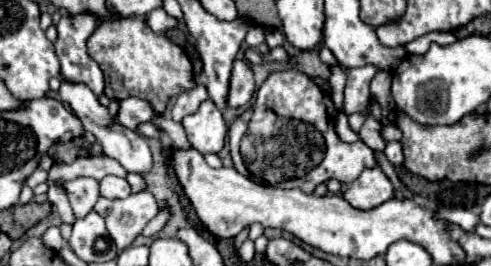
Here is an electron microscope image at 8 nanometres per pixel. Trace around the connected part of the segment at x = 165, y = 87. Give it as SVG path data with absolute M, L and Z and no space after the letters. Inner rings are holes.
M136 16L100 22L88 38L88 54L104 72L106 96L114 100L124 100L128 96L144 98L158 114L164 114L170 98L194 86L192 64L184 50L164 34L154 34L148 24Z

